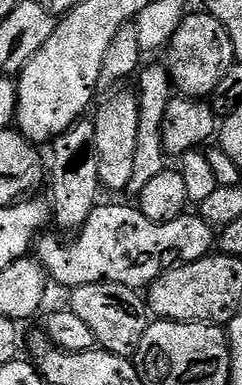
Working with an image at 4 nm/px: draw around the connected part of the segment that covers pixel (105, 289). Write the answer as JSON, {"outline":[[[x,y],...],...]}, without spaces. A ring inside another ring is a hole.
{"outline":[[[102,281],[101,283],[89,283],[70,290],[69,297],[71,297],[70,313],[77,315],[77,319],[82,319],[89,326],[89,331],[93,331],[95,344],[98,348],[118,357],[134,358],[135,352],[141,347],[141,339],[145,339],[145,331],[149,324],[149,306],[140,290],[130,289],[121,283]]]}

